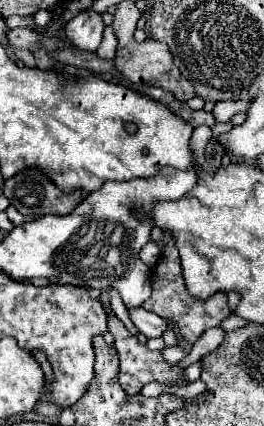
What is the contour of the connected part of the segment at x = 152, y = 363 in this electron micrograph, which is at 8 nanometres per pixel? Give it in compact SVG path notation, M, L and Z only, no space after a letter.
M103 291L101 295L101 305L105 307L107 315L109 315L109 333L113 333L115 337L115 349L119 353L119 359L121 359L121 371L119 371L119 385L123 387L123 391L127 395L137 395L141 391L141 387L149 381L157 381L157 383L171 383L171 381L177 381L181 377L181 369L169 365L163 361L163 355L159 351L151 351L147 345L141 345L137 341L135 335L131 335L125 325L113 315L113 311L109 309L109 293Z

